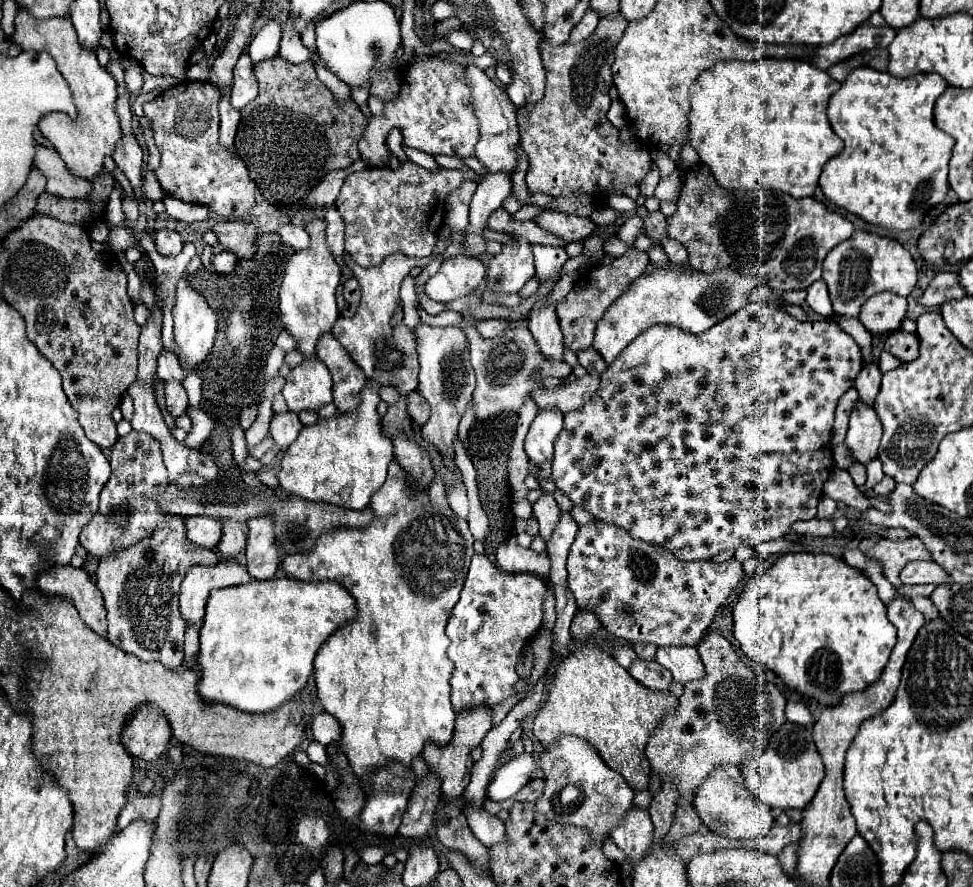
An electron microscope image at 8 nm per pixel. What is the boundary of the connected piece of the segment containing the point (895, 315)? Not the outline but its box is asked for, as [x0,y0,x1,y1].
[859,291,907,333]

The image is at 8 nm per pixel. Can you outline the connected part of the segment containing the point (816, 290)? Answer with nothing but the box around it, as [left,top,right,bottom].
[805,279,833,317]

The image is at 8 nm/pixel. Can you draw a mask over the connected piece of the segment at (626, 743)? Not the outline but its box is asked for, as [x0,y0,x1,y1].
[533,643,677,789]

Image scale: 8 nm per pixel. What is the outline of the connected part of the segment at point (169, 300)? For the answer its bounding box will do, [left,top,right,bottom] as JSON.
[137,231,196,351]

